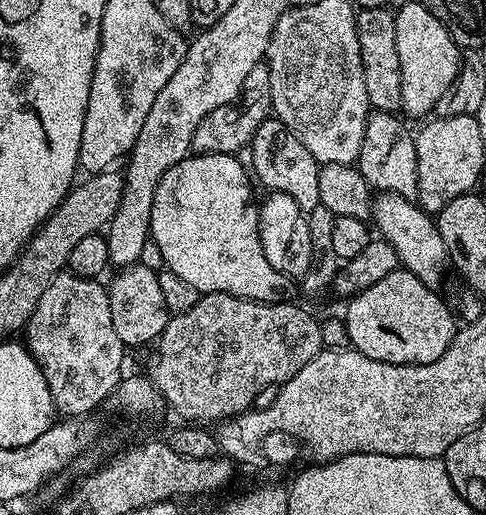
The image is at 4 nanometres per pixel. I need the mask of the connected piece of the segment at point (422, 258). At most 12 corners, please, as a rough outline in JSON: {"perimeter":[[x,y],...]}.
{"perimeter":[[375,193],[372,226],[399,263],[439,285],[437,221],[417,201]]}

